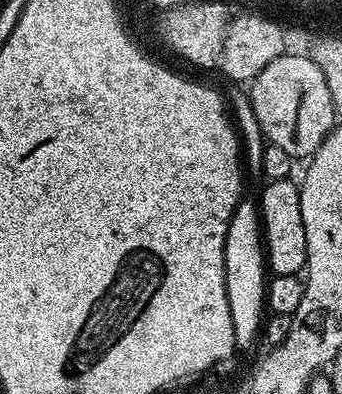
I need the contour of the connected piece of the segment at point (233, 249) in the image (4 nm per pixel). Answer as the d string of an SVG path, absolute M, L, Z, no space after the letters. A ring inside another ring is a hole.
M244 199L229 216L225 235L225 291L232 315L234 342L237 348L248 347L258 337L265 308L266 264L261 216L257 204Z

